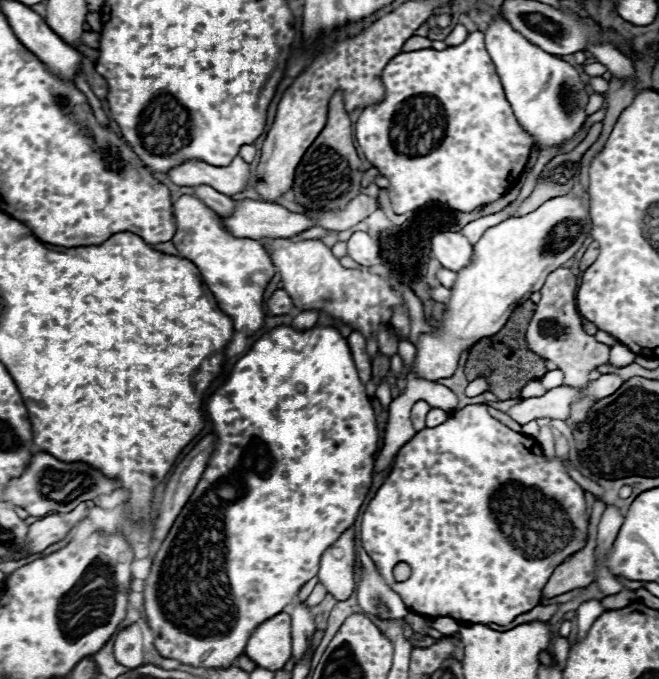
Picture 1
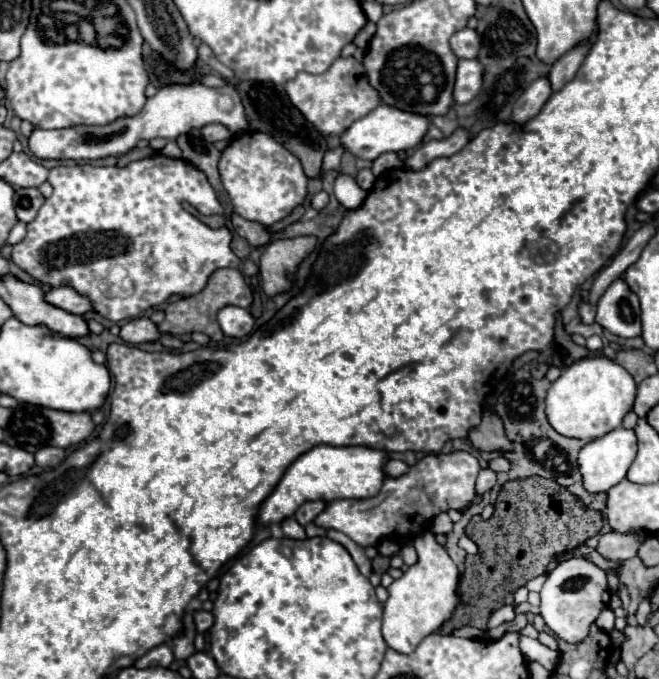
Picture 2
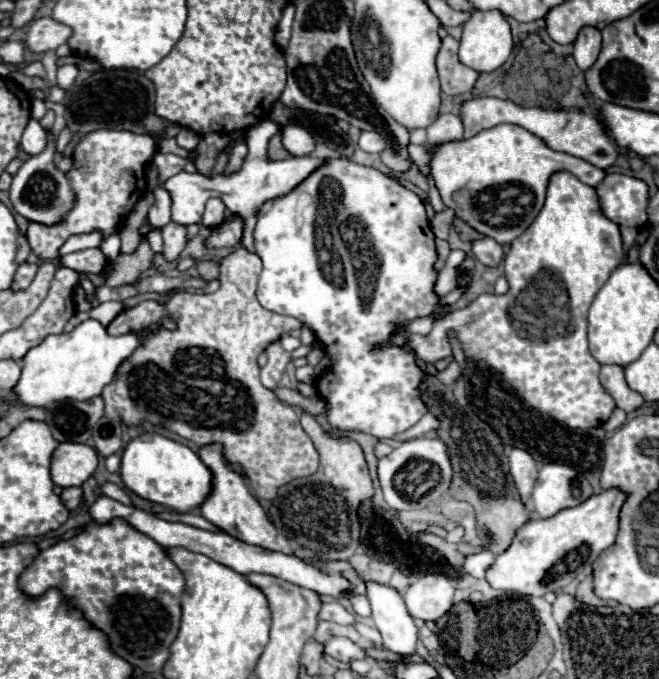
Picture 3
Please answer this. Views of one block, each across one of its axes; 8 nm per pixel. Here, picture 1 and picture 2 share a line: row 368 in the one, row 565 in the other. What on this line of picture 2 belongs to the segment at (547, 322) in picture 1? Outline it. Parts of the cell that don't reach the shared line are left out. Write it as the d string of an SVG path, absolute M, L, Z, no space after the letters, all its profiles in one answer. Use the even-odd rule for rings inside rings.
M570 558L568 562L556 566L548 580L544 582L542 590L542 604L540 604L540 616L548 624L548 628L562 640L576 644L582 642L588 636L588 628L598 618L598 614L608 606L610 602L610 588L606 580L606 572L598 568L592 562L586 562L582 558Z

